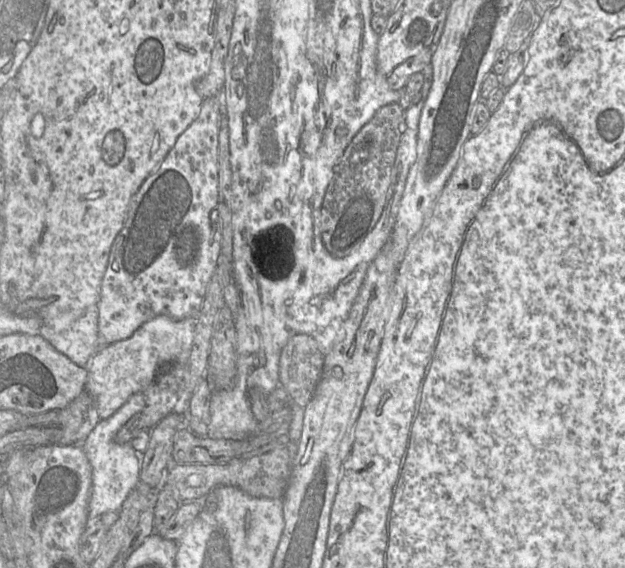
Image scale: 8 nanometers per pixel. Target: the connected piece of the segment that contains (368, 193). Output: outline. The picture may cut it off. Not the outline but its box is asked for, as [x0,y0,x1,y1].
[319,103,405,258]

